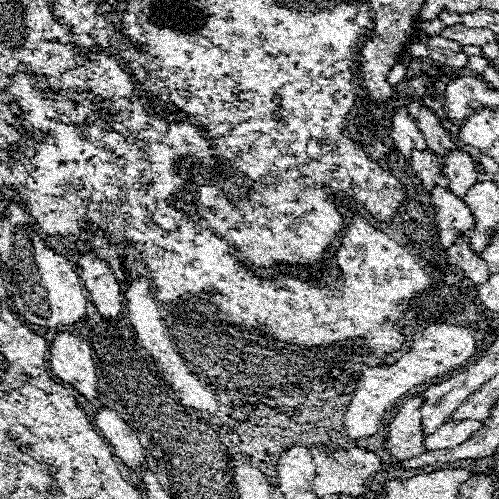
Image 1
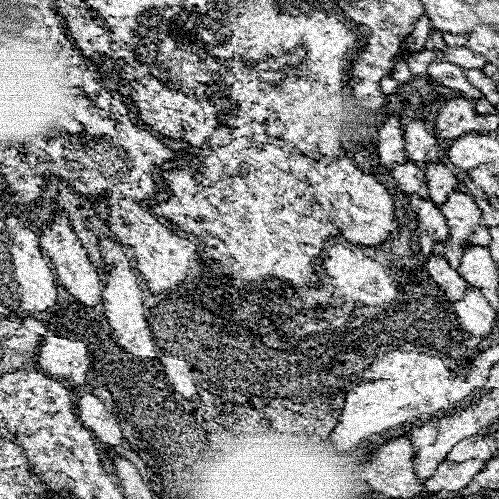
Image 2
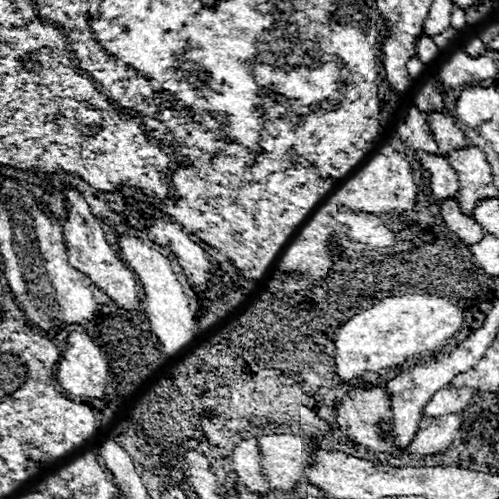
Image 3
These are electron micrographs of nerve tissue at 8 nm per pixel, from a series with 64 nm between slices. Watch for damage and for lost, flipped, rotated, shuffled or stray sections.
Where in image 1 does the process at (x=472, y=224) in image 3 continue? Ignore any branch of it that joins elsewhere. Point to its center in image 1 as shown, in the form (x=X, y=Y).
(x=475, y=266)

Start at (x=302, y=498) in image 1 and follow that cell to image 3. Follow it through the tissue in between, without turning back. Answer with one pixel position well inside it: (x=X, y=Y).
(x=246, y=457)

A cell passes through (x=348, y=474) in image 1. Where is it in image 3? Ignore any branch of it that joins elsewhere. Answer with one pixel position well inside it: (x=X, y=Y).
(x=285, y=458)

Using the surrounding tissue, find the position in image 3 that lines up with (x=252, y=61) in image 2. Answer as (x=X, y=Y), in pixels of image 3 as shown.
(x=278, y=78)

